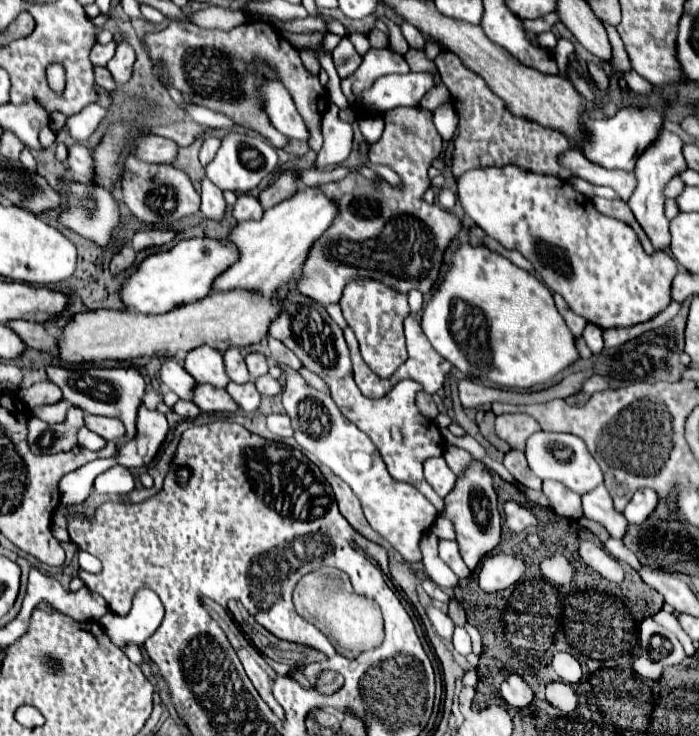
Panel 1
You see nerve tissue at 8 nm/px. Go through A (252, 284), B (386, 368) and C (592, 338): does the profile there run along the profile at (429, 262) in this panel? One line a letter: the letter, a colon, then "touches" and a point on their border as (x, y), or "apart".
A: touches (323, 231)
B: touches (366, 279)
C: apart

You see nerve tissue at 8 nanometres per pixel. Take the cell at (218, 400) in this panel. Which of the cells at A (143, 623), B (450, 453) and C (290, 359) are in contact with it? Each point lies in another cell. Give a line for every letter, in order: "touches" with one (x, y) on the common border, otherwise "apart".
A: apart
B: apart
C: apart

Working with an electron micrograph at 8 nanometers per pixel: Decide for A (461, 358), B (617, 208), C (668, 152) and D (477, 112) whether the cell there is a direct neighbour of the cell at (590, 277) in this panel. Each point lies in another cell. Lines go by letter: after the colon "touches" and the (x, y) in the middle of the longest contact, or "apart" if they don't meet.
A: touches (542, 281)
B: touches (623, 222)
C: touches (660, 249)
D: touches (516, 165)

